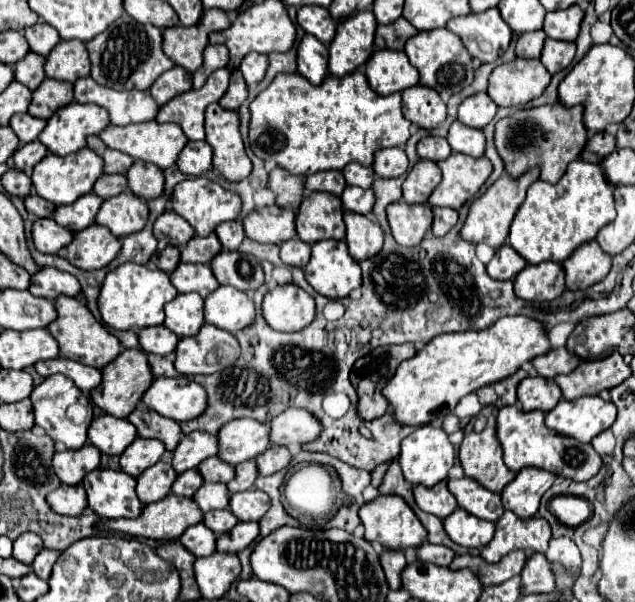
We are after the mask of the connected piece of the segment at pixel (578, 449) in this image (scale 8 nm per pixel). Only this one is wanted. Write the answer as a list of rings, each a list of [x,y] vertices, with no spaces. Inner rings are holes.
[[[516,404],[500,408],[496,416],[496,438],[504,452],[504,464],[512,472],[520,472],[526,466],[534,466],[534,468],[550,470],[556,476],[582,482],[582,480],[590,480],[602,466],[602,458],[592,448],[592,444],[582,444],[570,436],[562,436],[546,428],[542,410],[524,412]]]

